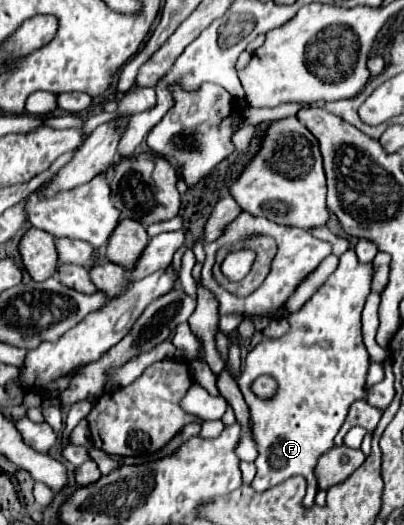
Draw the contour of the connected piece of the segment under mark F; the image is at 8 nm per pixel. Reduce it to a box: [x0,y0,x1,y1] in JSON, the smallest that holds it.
[237,249,373,507]

